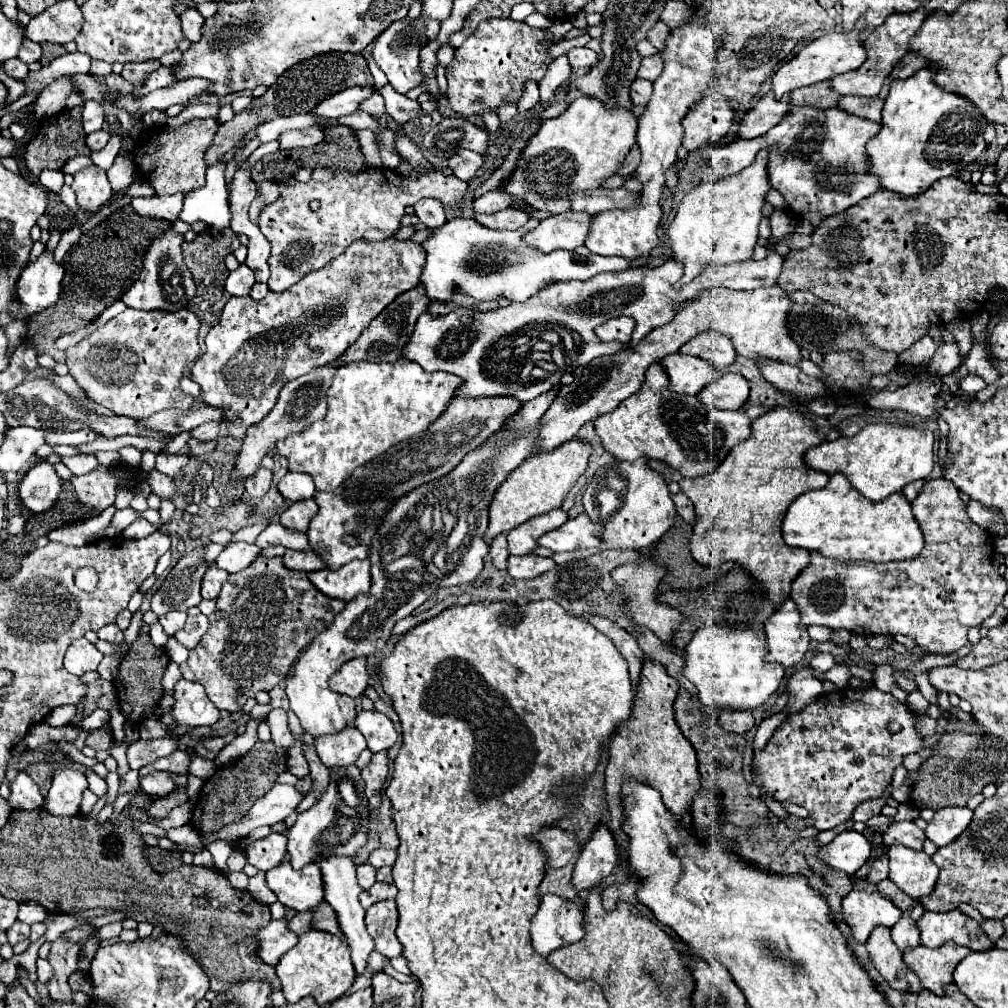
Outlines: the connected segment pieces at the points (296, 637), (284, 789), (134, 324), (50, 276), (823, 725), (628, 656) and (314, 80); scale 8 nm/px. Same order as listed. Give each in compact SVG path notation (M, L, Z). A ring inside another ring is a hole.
M257 558L245 570L231 574L215 600L217 608L209 614L209 630L203 634L197 648L189 652L189 658L181 664L183 678L201 682L209 700L227 712L243 708L247 698L255 698L257 692L273 690L281 678L285 680L297 654L343 610L345 602L321 594L303 572L293 572L283 566L283 558Z
M275 784L271 792L267 792L263 798L259 798L251 806L249 814L243 820L221 828L213 836L201 836L201 844L209 846L215 840L235 842L239 838L245 838L259 826L265 826L265 824L271 826L271 824L283 822L291 812L295 812L295 806L301 802L301 798L303 796L299 790L295 790L295 786Z
M127 308L91 336L67 348L65 364L83 392L113 412L143 418L167 408L187 410L193 404L193 396L179 390L179 380L183 370L201 354L197 332L199 318L189 310L143 312Z
M41 254L33 264L29 264L21 278L17 280L17 294L19 304L23 306L25 314L31 316L53 306L59 300L63 280L63 266L53 262L53 254Z
M875 686L871 690L837 688L833 692L821 694L813 704L799 712L787 716L787 720L771 734L763 750L753 754L753 772L759 774L761 788L779 804L791 802L807 808L809 818L817 830L831 830L841 822L851 820L853 810L871 798L881 798L887 784L893 778L897 766L901 766L903 756L917 754L923 750L923 738L913 726L913 710L899 702L893 694L885 694ZM895 720L901 724L897 734L887 730L887 724Z
M583 614L583 618L593 626L597 628L601 634L609 636L611 642L615 644L615 648L619 650L619 654L627 660L629 664L629 676L631 676L631 684L633 688L639 684L639 674L641 674L641 668L643 668L643 652L641 648L637 646L637 640L633 634L629 634L627 630L619 628L615 622L607 620L607 618L601 618L601 616L593 616L593 614Z
M329 52L329 54L313 56L305 62L299 62L297 66L291 66L285 74L281 74L281 78L277 78L277 82L273 86L267 88L267 92L261 98L253 98L251 104L241 114L235 114L233 120L219 126L217 140L213 140L213 146L209 146L209 150L205 152L207 166L213 166L213 162L217 162L225 152L233 150L237 140L241 140L245 134L249 134L257 124L269 122L279 116L309 112L321 100L333 96L345 88L351 88L351 86L373 86L373 76L365 64L363 54Z

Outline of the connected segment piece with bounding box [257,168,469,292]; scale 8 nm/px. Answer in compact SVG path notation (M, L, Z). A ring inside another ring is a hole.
M317 168L311 174L309 182L299 182L295 178L289 178L289 184L277 184L279 186L279 198L267 206L263 206L259 214L259 228L263 236L271 242L271 256L269 256L269 268L271 268L271 278L267 282L271 292L283 292L297 284L305 274L323 268L329 260L335 256L343 254L349 244L355 240L385 240L393 236L399 228L399 222L405 214L405 206L415 204L421 198L435 198L441 204L449 208L459 208L463 198L467 196L467 184L455 176L445 176L439 170L427 172L417 178L409 176L399 176L395 170L381 170L381 168L369 168L357 174L349 174L345 170L327 170L327 168ZM319 200L321 208L317 212L311 212L309 202Z

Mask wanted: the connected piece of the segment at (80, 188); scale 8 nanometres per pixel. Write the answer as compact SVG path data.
M89 166L89 168L81 170L81 172L77 172L75 182L71 184L71 188L77 194L79 208L89 212L89 214L97 212L113 196L107 174L99 166Z

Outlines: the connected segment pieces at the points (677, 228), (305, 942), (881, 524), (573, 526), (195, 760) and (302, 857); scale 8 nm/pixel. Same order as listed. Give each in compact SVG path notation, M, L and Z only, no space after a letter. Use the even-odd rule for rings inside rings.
M761 150L755 162L733 176L725 176L715 184L699 184L681 200L673 222L667 228L673 260L683 264L683 278L677 288L691 282L705 266L721 266L751 260L757 244L757 226L765 194L771 190L767 178L767 150Z
M309 930L301 934L293 950L281 956L275 970L283 984L287 1002L299 1002L305 996L313 996L319 1006L325 1006L341 998L355 982L355 970L349 956L349 944L341 940L339 936L333 936L329 932L317 932L317 930Z
M833 474L821 490L801 494L787 510L783 538L791 548L817 550L839 562L893 562L921 554L923 534L903 494L891 494L883 502L871 502L859 494L843 474Z
M579 514L573 520L567 520L561 528L547 532L539 538L539 546L549 548L551 552L573 552L583 548L597 548L601 540L597 538L597 532L603 526L593 524L587 514Z
M189 752L189 758L191 758L191 764L189 764L187 774L197 776L197 778L201 778L201 780L209 780L209 778L215 774L217 766L215 766L213 760L205 760L205 758L197 756L195 752Z
M331 776L335 782L329 782L329 790L321 798L297 816L297 822L287 832L287 850L291 854L291 866L303 868L313 862L317 856L327 852L327 844L319 842L323 830L337 826L341 816L341 798L337 792L337 776ZM325 798L325 800L323 800Z

